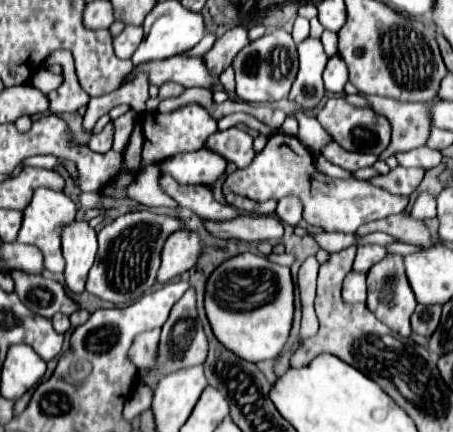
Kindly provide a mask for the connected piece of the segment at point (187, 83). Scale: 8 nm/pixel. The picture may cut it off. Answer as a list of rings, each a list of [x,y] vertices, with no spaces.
[[[174,56],[158,62],[150,62],[144,66],[138,66],[128,80],[138,72],[144,70],[150,74],[150,84],[164,84],[166,80],[172,80],[184,88],[200,86],[200,88],[214,88],[218,86],[218,78],[206,68],[206,62],[202,56]]]

